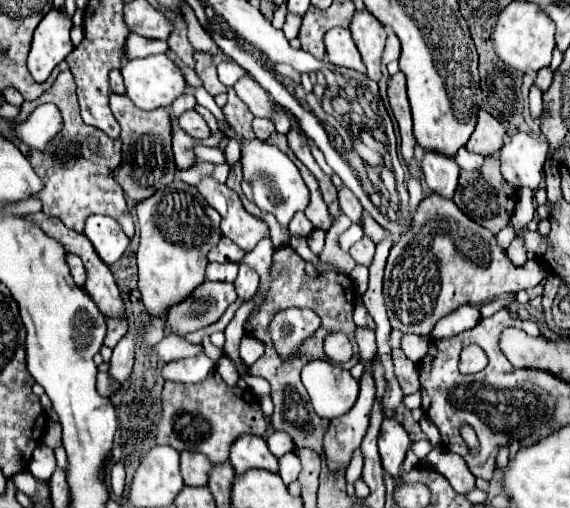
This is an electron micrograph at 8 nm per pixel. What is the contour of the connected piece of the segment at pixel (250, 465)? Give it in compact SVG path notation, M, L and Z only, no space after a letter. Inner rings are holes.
M242 435L230 449L230 463L242 475L248 469L266 469L278 473L278 459L270 453L266 439L258 435Z

